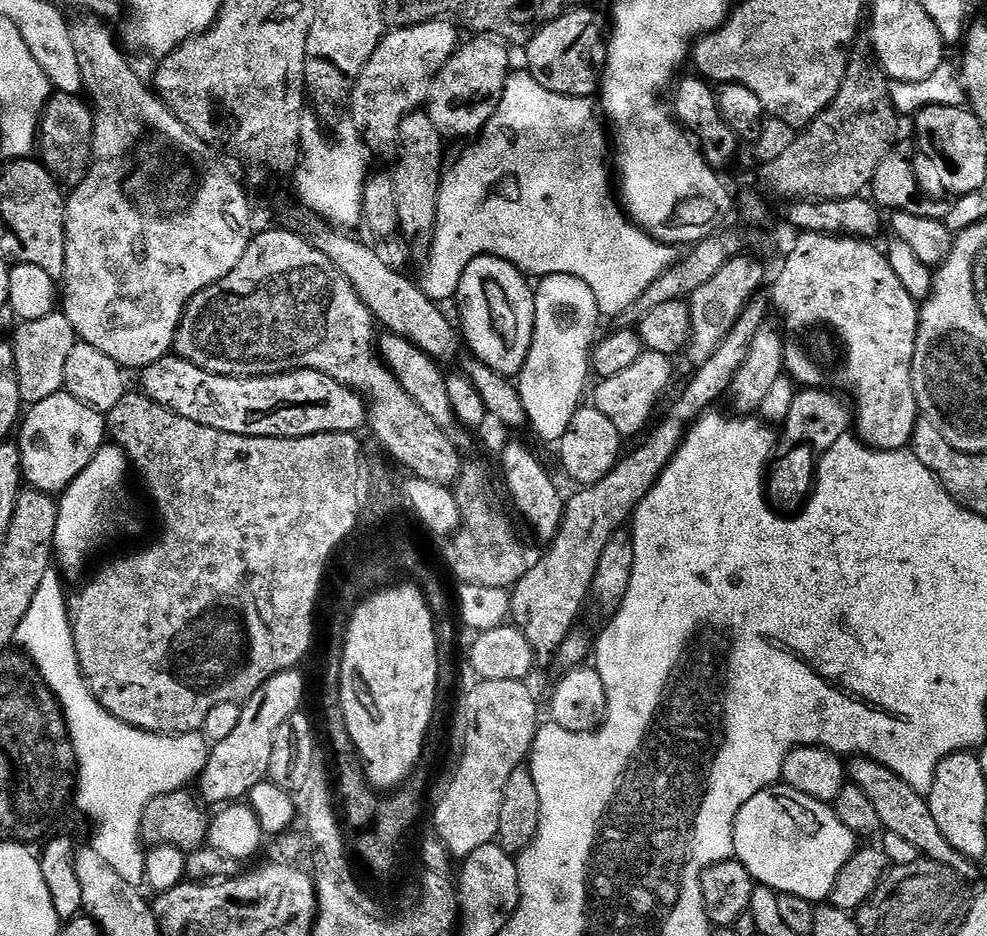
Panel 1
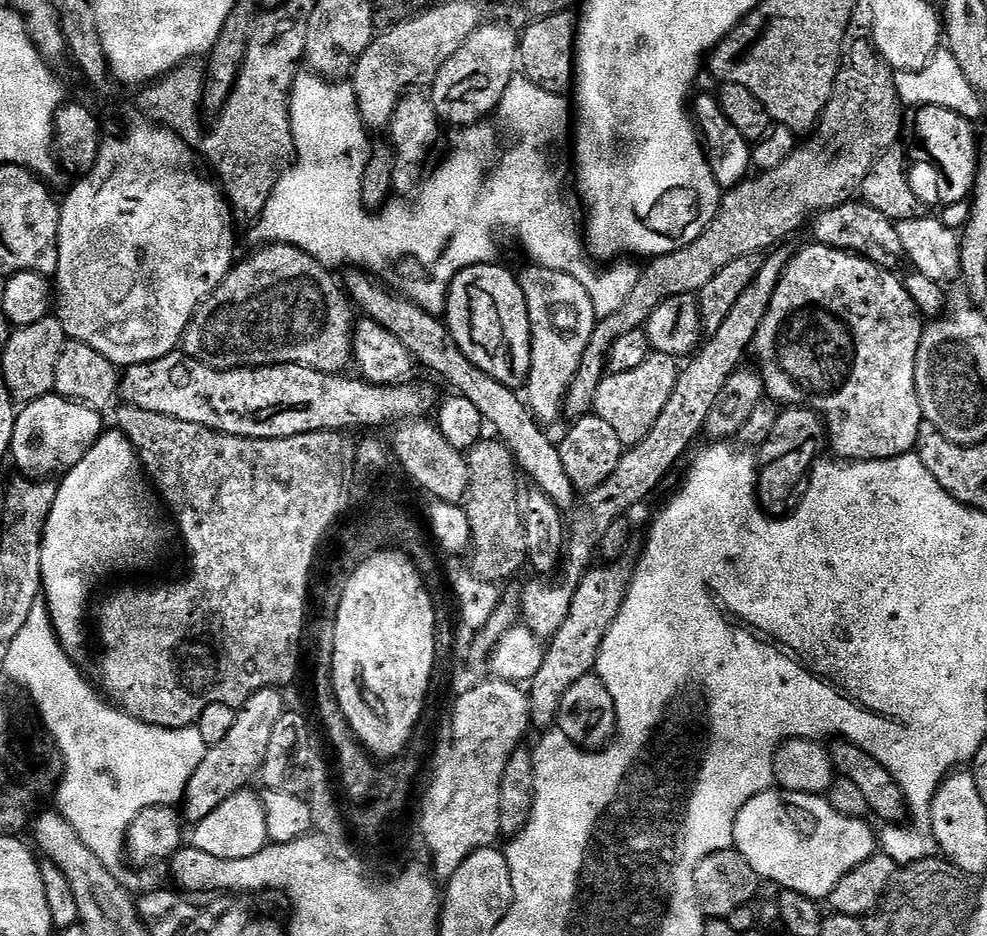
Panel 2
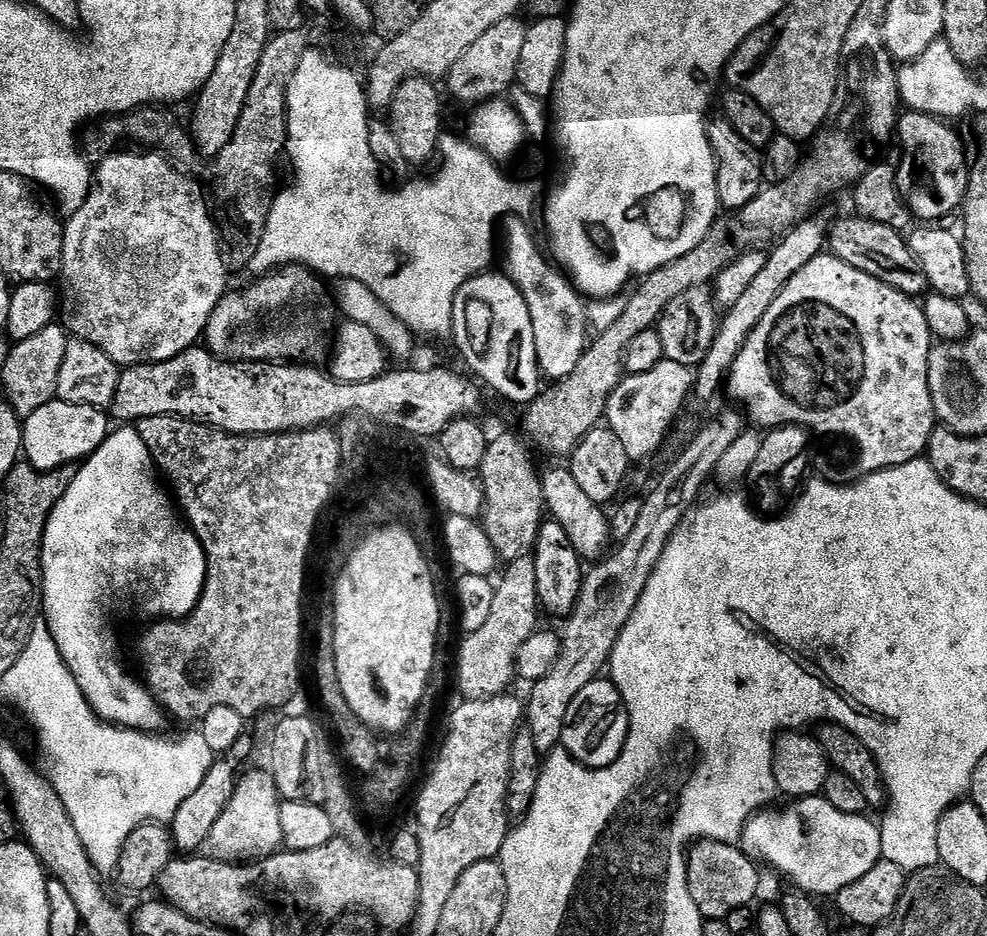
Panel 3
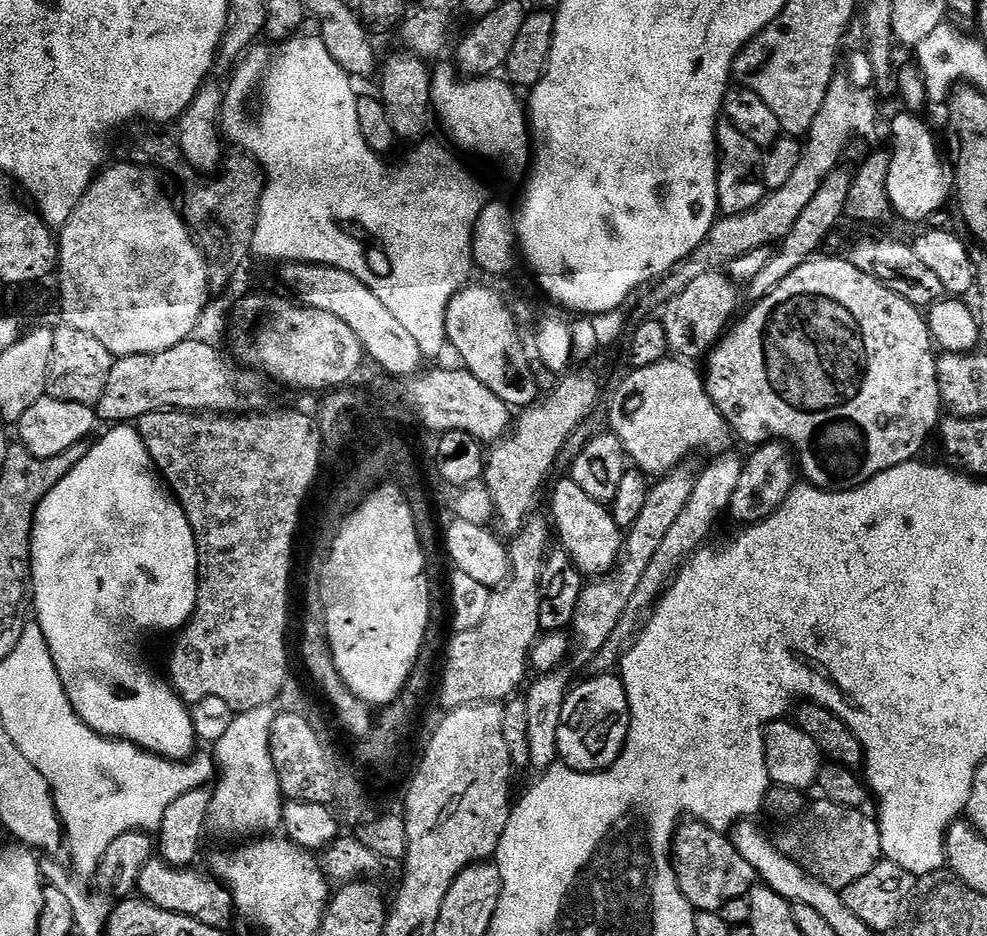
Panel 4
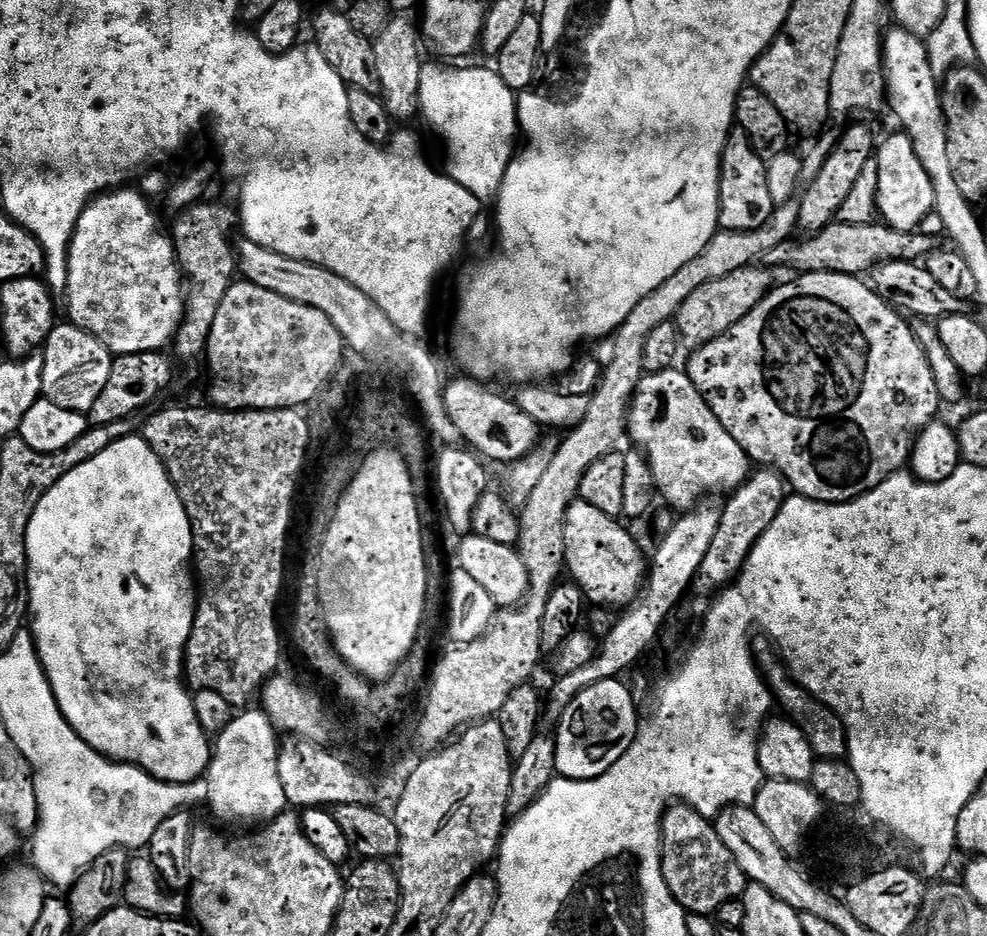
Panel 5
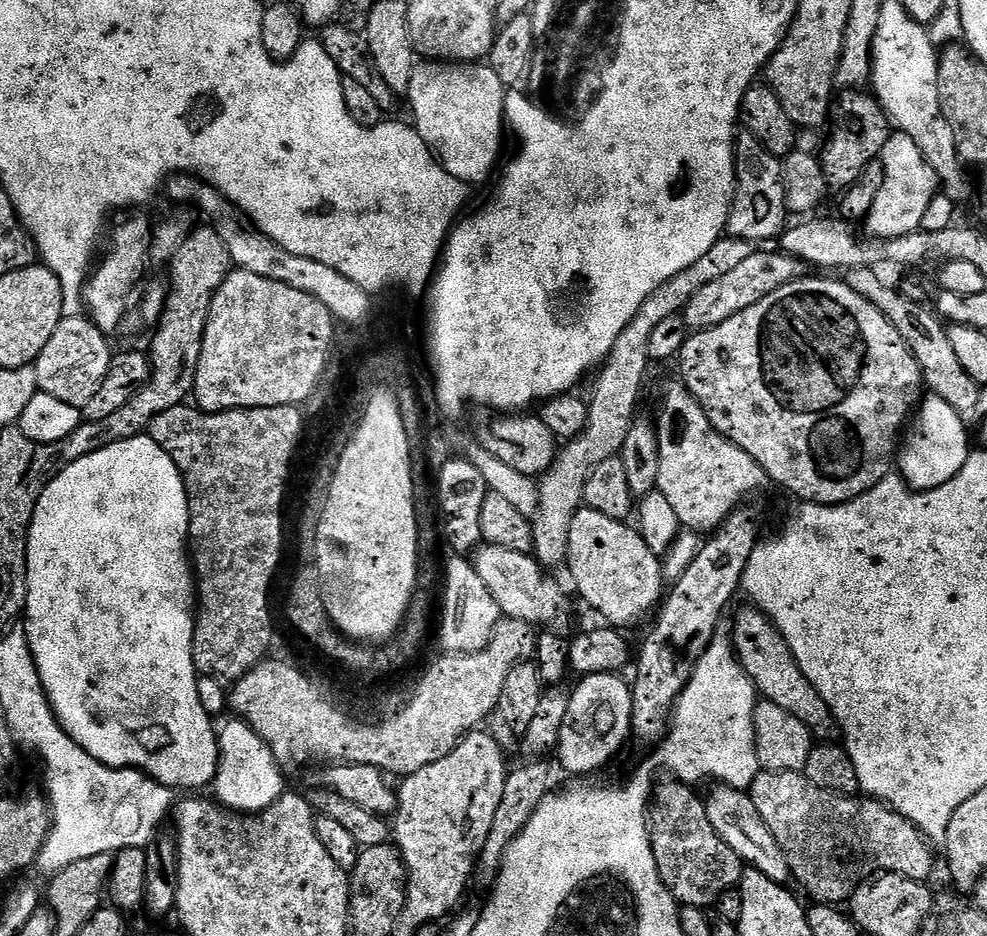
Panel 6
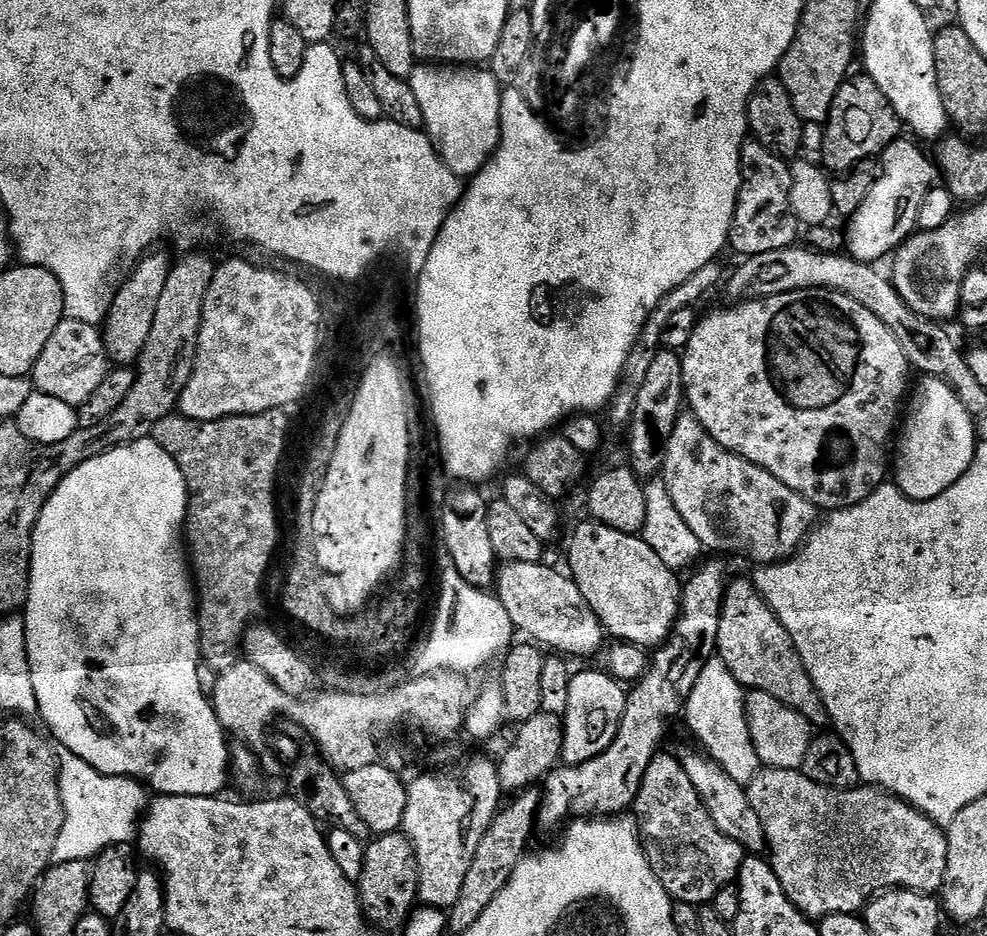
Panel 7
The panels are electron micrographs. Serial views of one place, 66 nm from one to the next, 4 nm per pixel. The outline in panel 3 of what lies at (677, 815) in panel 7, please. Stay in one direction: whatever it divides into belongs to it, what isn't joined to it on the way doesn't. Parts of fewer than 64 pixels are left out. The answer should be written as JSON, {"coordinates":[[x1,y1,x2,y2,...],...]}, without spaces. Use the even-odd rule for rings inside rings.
{"coordinates":[[701,840,687,853,690,896,705,913,727,914,733,908,751,905,760,888,759,870,751,864,749,853,736,847,732,842]]}

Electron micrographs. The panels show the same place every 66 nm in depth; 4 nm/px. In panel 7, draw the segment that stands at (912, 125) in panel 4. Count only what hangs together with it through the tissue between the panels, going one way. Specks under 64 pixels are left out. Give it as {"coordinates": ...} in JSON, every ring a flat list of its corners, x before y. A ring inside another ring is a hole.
{"coordinates":[[898,138,884,149,884,169,879,169,878,179,871,191,861,201,860,208,847,221,847,255,854,260,862,261,863,264,876,264,883,256,891,257,896,249,917,231,923,200,938,180,938,168,930,159,929,153,927,156,915,139,904,139]]}

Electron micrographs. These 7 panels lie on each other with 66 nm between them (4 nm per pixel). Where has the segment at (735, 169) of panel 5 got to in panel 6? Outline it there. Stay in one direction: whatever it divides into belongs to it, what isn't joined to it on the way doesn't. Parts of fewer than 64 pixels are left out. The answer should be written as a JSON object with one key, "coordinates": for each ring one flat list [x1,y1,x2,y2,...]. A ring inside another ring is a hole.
{"coordinates":[[745,135,735,145,735,149,736,199,732,201,732,213,728,215,727,235,753,242,772,239,775,241,785,231,789,223,787,220,790,219,785,200,781,161,771,156,753,136]]}

